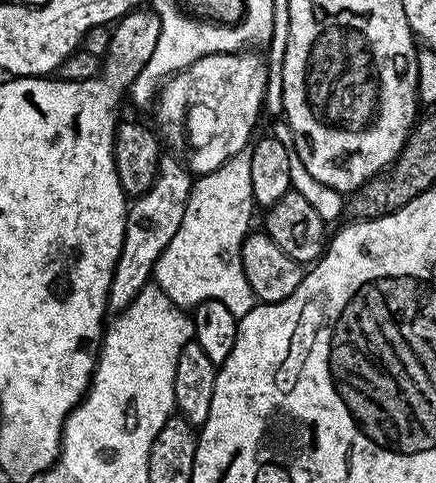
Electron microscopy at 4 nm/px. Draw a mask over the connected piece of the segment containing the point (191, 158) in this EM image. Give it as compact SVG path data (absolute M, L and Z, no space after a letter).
M244 51L204 56L188 68L178 71L177 74L171 74L163 81L156 95L156 105L153 110L155 109L154 118L158 121L157 133L167 147L170 145L182 150L187 142L194 149L188 151L186 158L184 157L185 165L191 175L204 175L220 168L234 153L251 145L255 137L254 125L258 122L258 113L261 115L264 110L263 98L270 81L270 69L263 55L261 57L254 52Z

